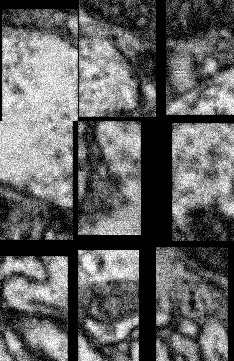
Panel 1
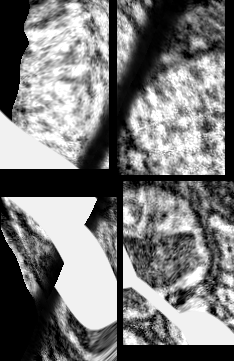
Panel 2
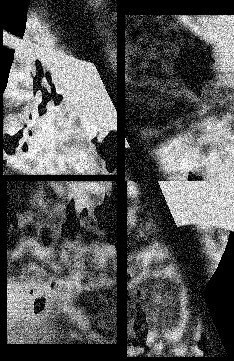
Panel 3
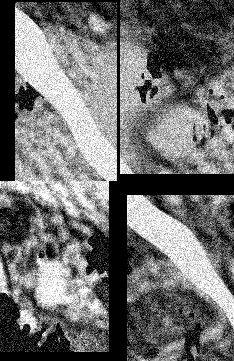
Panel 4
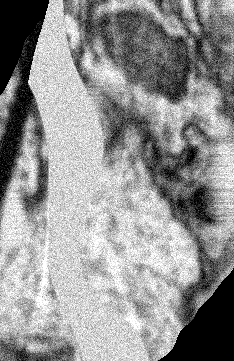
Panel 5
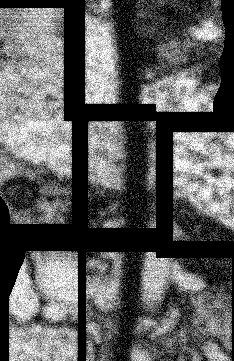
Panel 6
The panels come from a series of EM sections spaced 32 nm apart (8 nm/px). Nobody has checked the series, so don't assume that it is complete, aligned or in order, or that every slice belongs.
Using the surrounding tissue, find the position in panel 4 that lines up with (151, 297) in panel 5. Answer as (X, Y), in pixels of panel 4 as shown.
(26, 124)

